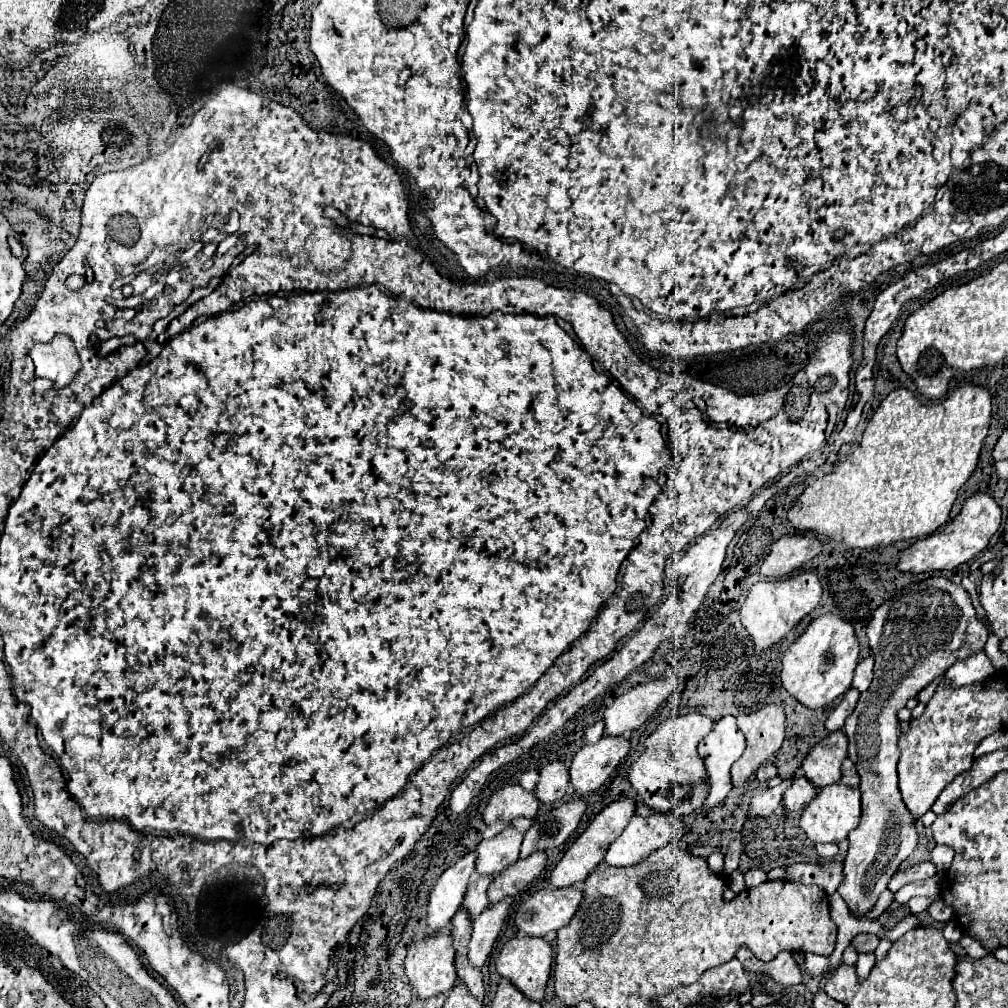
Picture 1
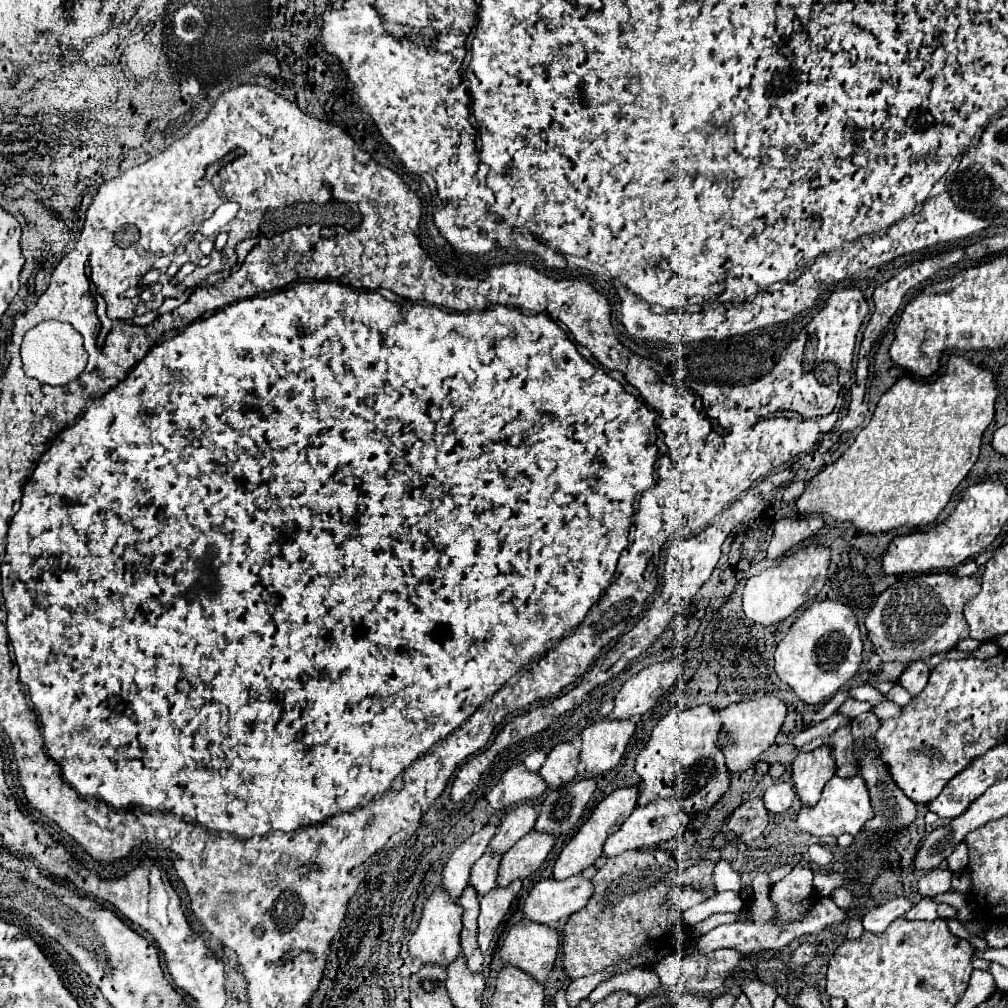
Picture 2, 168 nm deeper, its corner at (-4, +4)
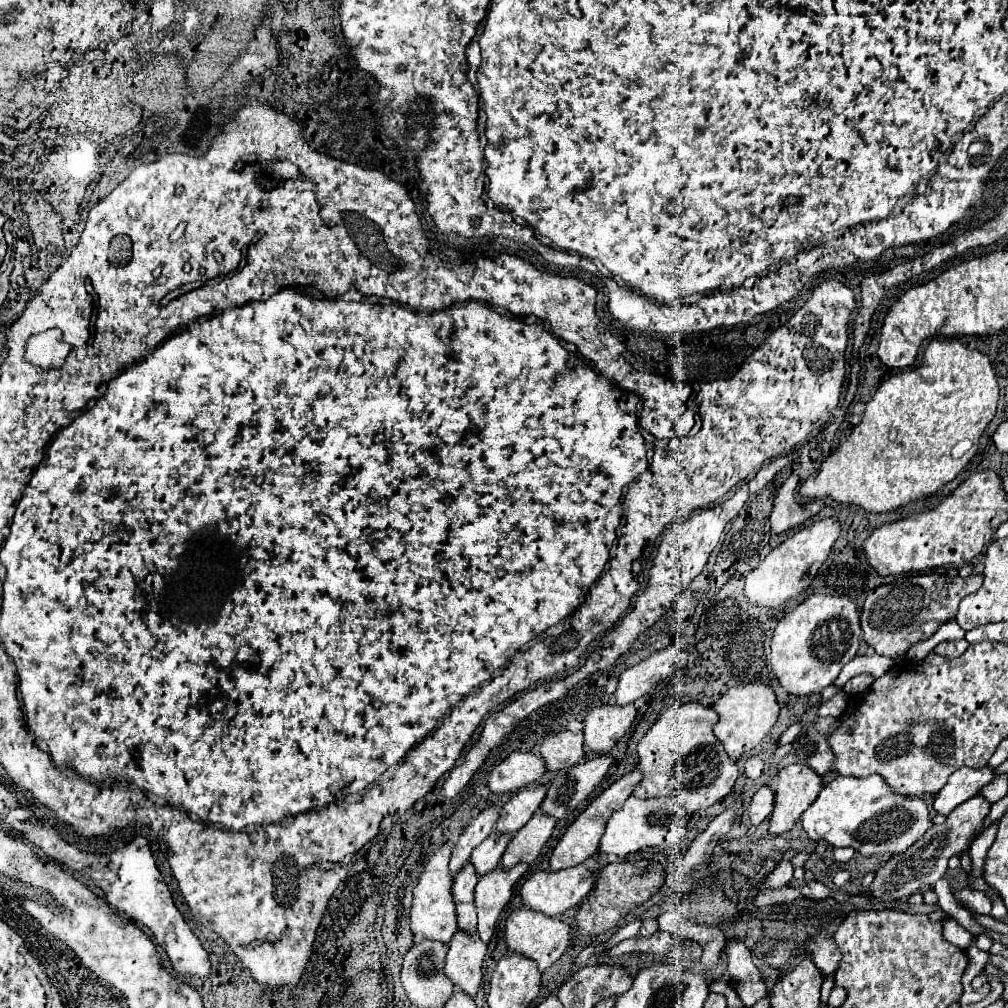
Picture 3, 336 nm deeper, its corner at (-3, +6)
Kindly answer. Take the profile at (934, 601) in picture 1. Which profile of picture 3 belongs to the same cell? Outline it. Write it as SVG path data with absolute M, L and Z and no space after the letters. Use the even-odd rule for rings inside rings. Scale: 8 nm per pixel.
M916 574L916 576L900 576L898 580L878 586L874 592L870 592L866 596L862 614L860 614L860 622L862 622L862 632L864 632L864 640L866 644L870 644L876 654L892 658L896 664L904 662L906 652L910 650L912 644L928 640L942 624L950 622L956 618L956 610L958 604L964 596L976 592L982 586L982 576L942 576L942 574Z

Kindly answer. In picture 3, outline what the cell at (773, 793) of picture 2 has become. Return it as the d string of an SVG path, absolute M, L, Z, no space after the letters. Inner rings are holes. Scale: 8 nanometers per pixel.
M762 786L754 794L754 798L752 798L750 806L748 806L748 816L750 816L750 822L754 826L758 826L762 820L766 820L772 814L774 798L776 798L776 794L774 794L774 790L770 786Z

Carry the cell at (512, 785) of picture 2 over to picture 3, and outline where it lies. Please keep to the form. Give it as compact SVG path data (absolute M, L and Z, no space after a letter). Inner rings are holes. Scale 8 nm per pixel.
M512 752L504 762L500 762L488 778L488 788L494 794L504 792L518 792L532 782L540 780L546 772L544 760L536 754L524 754L524 752Z

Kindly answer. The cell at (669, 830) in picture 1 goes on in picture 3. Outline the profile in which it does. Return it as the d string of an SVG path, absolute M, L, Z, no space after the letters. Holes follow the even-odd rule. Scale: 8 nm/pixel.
M630 796L628 802L624 802L624 806L620 808L620 812L612 814L612 820L606 824L606 832L600 840L600 852L626 856L646 846L668 848L680 844L686 834L686 822L688 822L686 812L674 798L640 800L636 796Z

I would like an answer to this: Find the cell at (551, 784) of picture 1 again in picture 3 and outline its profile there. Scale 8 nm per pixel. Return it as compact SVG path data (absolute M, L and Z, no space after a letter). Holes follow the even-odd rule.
M560 732L550 734L544 738L540 756L546 762L546 768L550 772L558 772L564 768L572 768L580 762L584 762L584 748L582 748L582 734L572 732Z

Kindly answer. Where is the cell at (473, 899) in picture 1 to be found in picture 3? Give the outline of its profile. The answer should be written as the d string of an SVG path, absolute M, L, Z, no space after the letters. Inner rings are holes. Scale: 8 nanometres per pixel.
M492 832L480 846L476 846L476 850L470 856L470 862L474 864L478 876L490 874L500 864L500 858L502 858L510 838L512 838L510 834Z

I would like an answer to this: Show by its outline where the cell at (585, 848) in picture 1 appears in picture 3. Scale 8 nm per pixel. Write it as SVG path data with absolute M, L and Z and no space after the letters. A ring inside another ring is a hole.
M634 770L626 776L622 776L620 780L616 780L608 790L604 790L578 818L576 822L566 830L566 834L560 838L560 842L556 844L552 856L550 856L550 868L552 870L566 870L570 866L578 866L582 864L586 858L594 856L598 852L598 842L606 830L606 822L610 820L610 816L622 808L622 804L626 802L626 798L632 794L632 790L638 786L638 782L642 780L642 772Z

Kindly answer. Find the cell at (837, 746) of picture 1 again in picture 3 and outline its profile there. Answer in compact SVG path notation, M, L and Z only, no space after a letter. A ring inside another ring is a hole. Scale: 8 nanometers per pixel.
M804 762L790 764L778 772L776 806L770 816L770 834L790 830L822 790L822 778Z

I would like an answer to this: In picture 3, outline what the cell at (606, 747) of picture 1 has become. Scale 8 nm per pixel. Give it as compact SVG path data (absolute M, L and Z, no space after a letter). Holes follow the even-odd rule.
M634 704L600 706L584 718L584 746L590 754L608 754L628 732L636 718Z

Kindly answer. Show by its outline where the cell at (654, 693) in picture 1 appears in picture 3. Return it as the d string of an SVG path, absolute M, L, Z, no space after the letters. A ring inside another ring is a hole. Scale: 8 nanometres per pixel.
M668 646L652 654L648 660L624 670L618 680L618 690L614 692L614 702L618 706L626 706L646 696L656 688L658 682L670 678L676 670L686 668L688 654L676 646Z

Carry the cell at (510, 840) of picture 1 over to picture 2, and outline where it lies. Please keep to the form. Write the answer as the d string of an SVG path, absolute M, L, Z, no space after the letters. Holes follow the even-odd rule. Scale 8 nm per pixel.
M519 804L511 808L497 826L497 834L489 842L489 850L495 854L505 854L519 838L523 838L535 824L537 812L531 804Z

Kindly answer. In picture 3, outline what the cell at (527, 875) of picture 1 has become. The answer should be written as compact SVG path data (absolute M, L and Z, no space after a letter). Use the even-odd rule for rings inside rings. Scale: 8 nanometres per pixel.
M536 812L534 818L530 818L530 822L512 836L512 840L502 856L500 866L504 870L510 870L518 862L532 864L540 856L544 844L548 842L548 838L554 830L554 824L556 824L554 818L548 818L546 814Z

